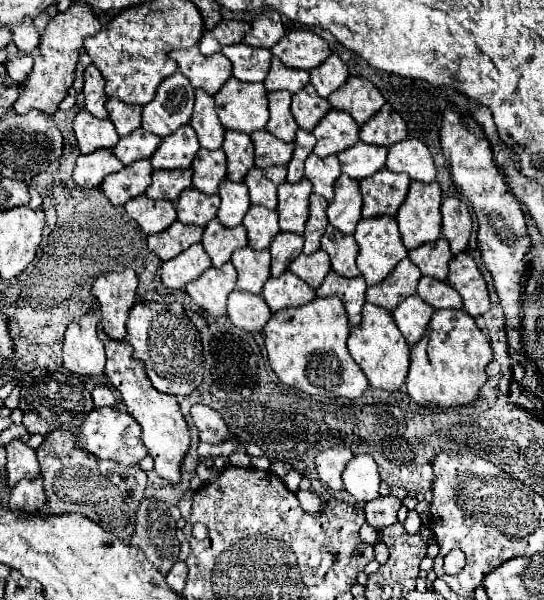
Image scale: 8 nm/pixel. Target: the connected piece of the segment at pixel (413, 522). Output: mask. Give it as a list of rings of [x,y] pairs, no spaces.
[[[409,510],[409,516],[407,516],[407,520],[405,520],[403,526],[405,526],[407,534],[417,534],[419,528],[421,528],[421,518],[419,518],[419,514],[417,514],[415,510]]]

